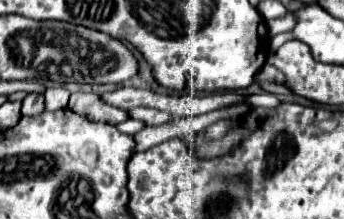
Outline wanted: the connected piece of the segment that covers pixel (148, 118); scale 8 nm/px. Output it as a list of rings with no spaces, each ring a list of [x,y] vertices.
[[[136,107],[130,111],[130,117],[144,121],[146,125],[160,125],[160,123],[168,123],[172,119],[170,113],[158,111],[158,109],[148,109],[148,107]]]

